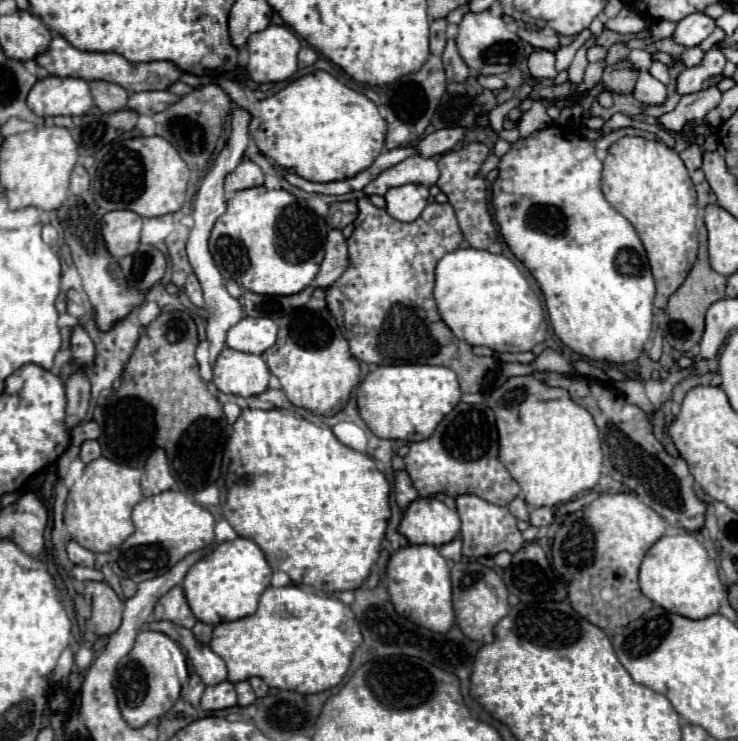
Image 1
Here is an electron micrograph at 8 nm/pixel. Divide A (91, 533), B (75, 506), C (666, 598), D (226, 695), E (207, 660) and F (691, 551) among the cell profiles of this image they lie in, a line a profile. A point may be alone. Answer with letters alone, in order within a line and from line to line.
A B
C F
D
E

